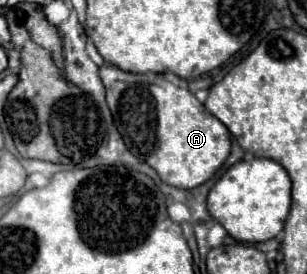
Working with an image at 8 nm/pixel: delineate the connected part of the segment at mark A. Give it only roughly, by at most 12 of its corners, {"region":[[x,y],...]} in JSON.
{"region":[[101,65],[127,149],[179,189],[229,157],[189,89]]}

